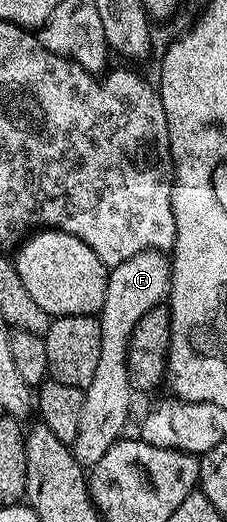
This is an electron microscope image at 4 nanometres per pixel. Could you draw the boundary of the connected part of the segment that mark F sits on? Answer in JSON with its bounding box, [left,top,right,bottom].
[73,250,171,468]

